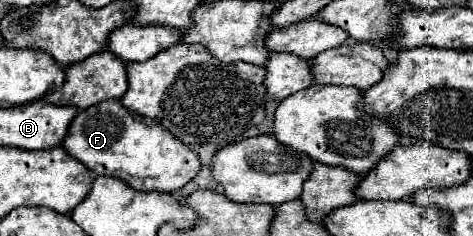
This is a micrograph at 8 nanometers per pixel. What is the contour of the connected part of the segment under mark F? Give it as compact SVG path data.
M103 101L93 105L77 113L63 147L93 173L119 177L137 191L173 193L183 189L201 169L199 153L181 143L163 125L155 121L149 125L135 117L139 115L123 107L121 101Z

